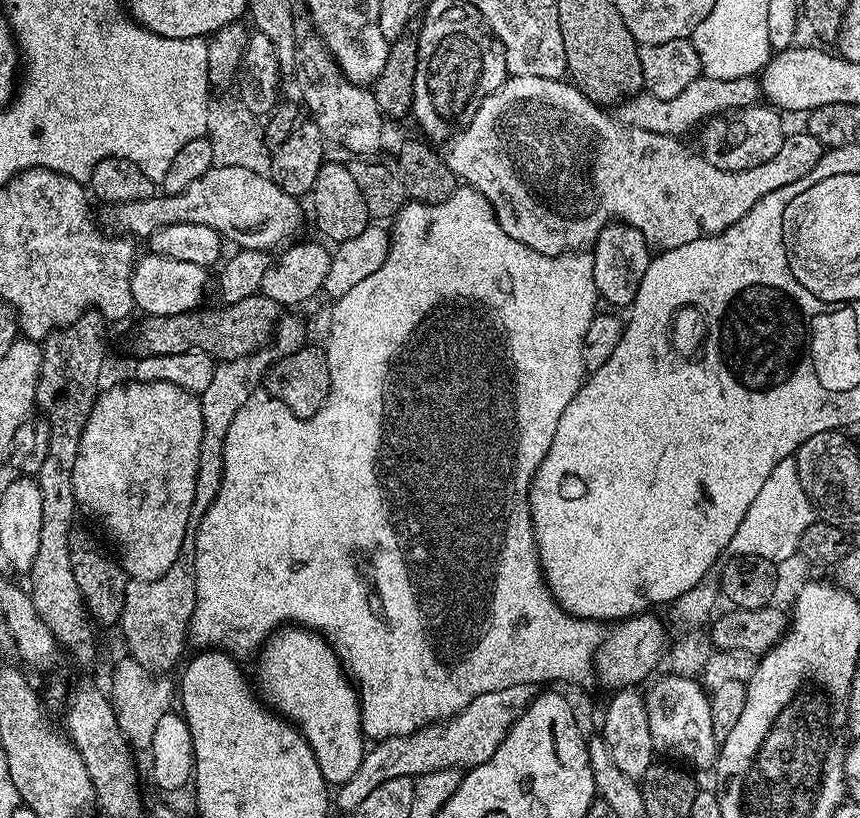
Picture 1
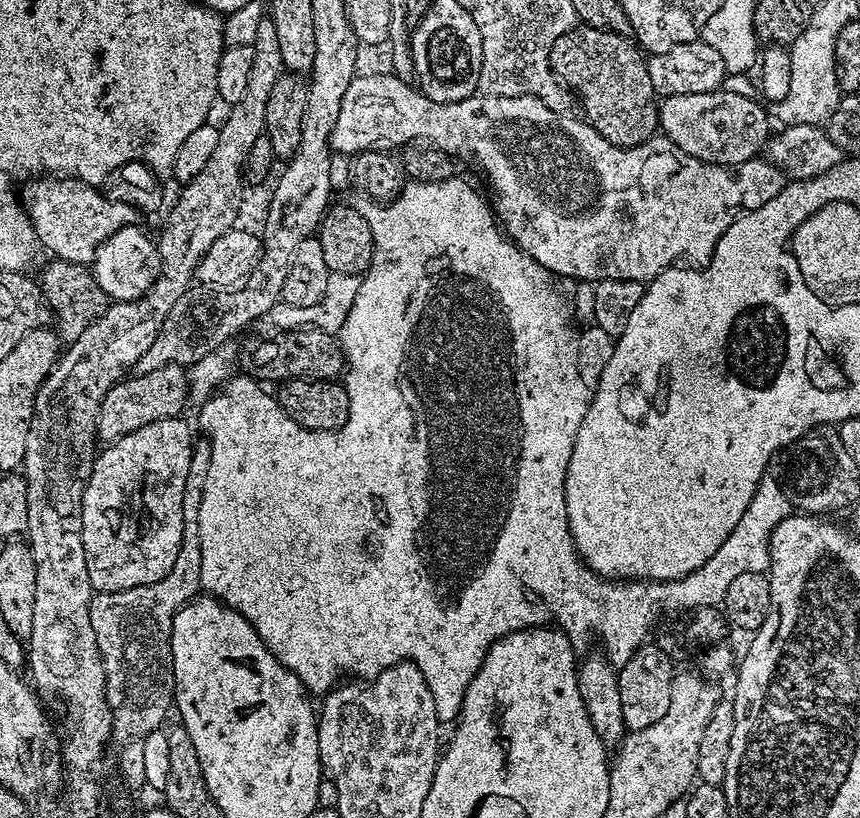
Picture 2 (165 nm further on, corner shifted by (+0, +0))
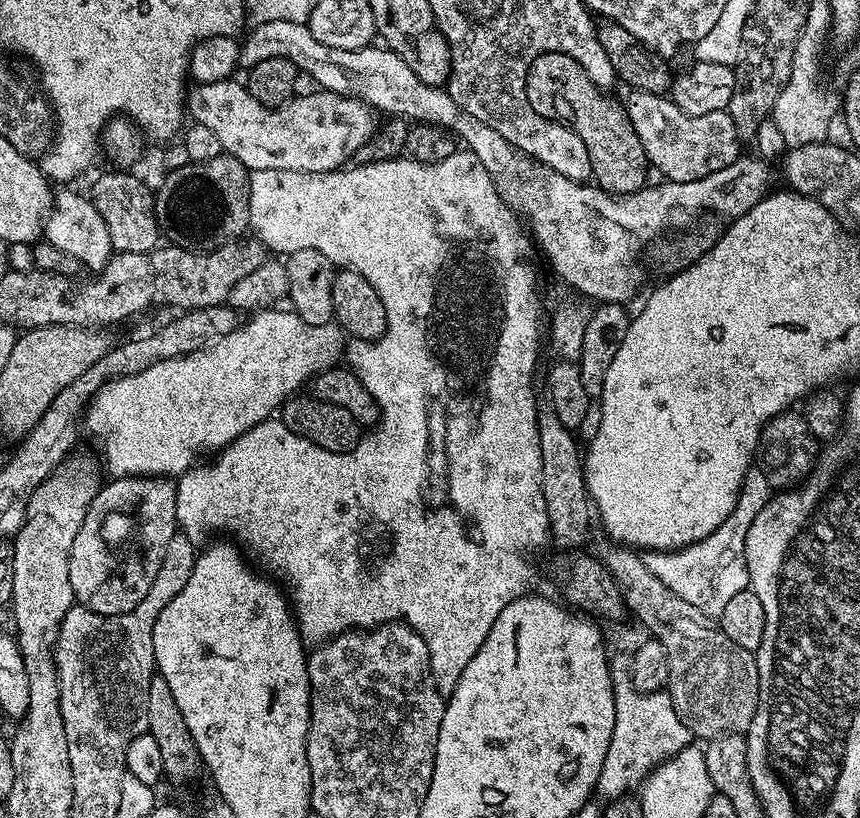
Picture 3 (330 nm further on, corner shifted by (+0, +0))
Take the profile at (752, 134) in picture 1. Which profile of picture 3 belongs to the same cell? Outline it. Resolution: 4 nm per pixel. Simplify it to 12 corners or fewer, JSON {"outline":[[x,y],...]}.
{"outline":[[627,93],[642,150],[665,181],[742,155],[725,110],[691,116],[667,95]]}

